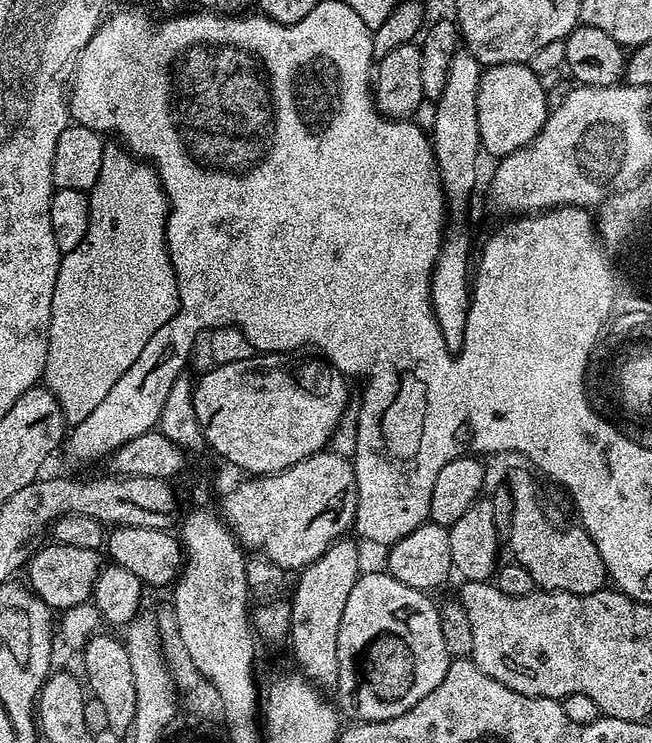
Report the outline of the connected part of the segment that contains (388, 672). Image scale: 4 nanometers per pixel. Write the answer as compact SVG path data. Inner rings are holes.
M384 570L365 571L358 582L354 582L354 590L350 590L350 598L346 601L346 610L342 610L342 626L338 626L336 688L341 702L352 704L357 721L382 722L398 718L398 714L406 714L406 710L422 702L422 698L426 698L426 694L430 694L442 678L446 678L450 657L442 639L440 610L437 601L428 596L431 595L427 591L406 586Z

